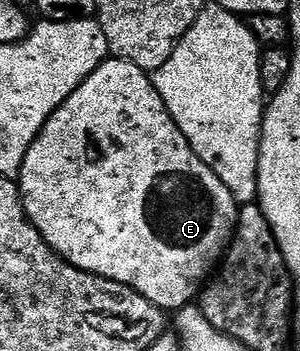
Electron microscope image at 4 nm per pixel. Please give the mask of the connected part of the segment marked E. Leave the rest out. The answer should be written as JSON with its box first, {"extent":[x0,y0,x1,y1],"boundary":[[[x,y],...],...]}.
{"extent":[19,57,239,313],"boundary":[[[112,57],[106,59],[103,65],[99,65],[99,69],[92,71],[79,85],[79,89],[75,89],[75,93],[71,93],[71,97],[67,97],[67,101],[63,101],[59,109],[55,109],[47,125],[43,125],[39,137],[35,137],[31,149],[27,149],[27,157],[19,172],[19,186],[23,209],[31,225],[39,229],[43,241],[47,241],[47,245],[51,245],[51,249],[55,249],[59,257],[75,265],[75,269],[83,269],[87,273],[95,273],[111,281],[119,281],[119,285],[135,289],[135,293],[147,297],[151,305],[160,307],[166,313],[177,311],[200,296],[207,280],[220,264],[225,248],[233,238],[233,230],[237,227],[239,204],[233,198],[231,189],[227,189],[227,185],[223,185],[223,181],[219,181],[219,177],[215,177],[215,173],[207,169],[203,161],[199,161],[187,137],[183,137],[179,125],[175,125],[171,113],[167,113],[167,105],[163,105],[163,97],[159,97],[150,72],[139,69],[139,65],[131,65],[131,61]]]}

